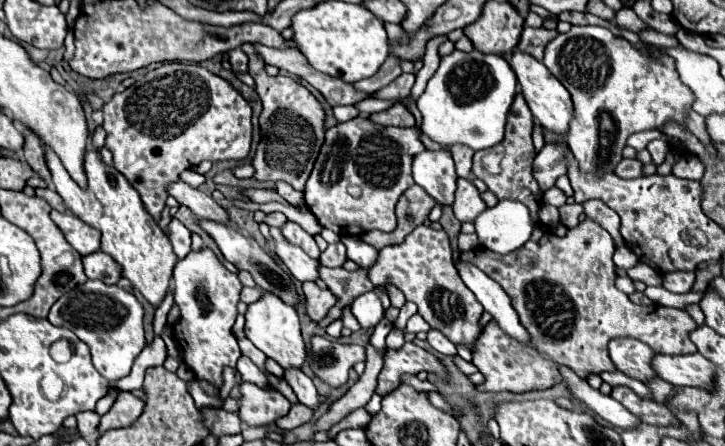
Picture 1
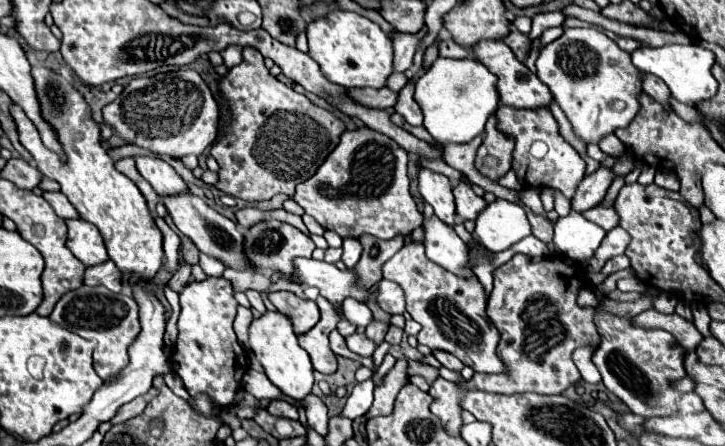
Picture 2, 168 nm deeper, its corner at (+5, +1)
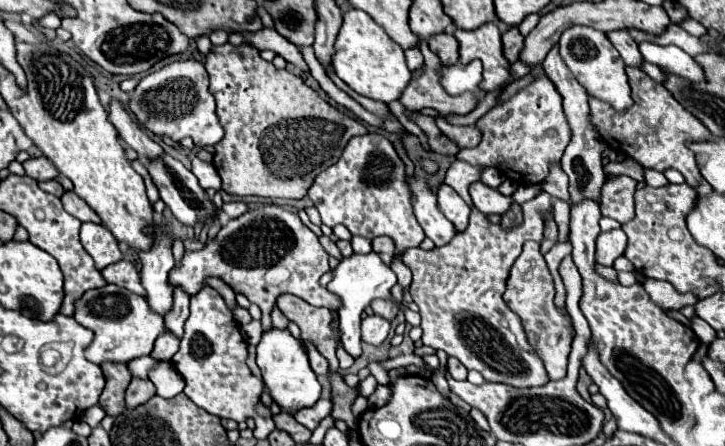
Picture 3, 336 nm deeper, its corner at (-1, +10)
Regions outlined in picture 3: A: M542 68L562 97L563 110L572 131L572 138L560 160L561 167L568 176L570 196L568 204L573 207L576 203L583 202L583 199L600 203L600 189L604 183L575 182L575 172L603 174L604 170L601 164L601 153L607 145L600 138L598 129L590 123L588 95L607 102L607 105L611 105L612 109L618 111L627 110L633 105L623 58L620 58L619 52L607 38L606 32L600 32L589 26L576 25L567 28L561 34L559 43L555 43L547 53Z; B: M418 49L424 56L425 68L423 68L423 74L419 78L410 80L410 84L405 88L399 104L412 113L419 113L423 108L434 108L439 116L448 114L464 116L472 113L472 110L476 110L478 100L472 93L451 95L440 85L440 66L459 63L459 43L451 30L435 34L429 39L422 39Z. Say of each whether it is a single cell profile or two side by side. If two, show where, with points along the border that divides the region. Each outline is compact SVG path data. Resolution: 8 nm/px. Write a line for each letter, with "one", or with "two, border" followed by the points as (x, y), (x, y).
A: two, border (558, 43), (559, 55), (564, 64), (588, 94)
B: two, border (427, 39), (428, 47), (442, 64)

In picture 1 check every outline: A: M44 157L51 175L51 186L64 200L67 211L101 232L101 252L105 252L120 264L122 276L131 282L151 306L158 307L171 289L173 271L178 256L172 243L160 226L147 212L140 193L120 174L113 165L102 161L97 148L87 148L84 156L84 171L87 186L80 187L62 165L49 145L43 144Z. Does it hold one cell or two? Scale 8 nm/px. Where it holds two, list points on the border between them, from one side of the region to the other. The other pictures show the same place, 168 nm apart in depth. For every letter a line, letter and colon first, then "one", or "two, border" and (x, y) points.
A: one

